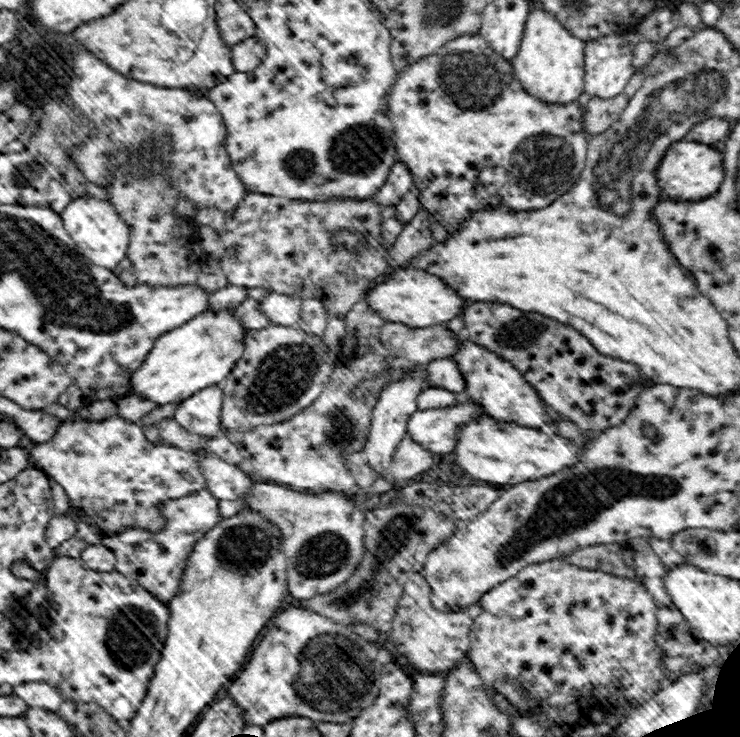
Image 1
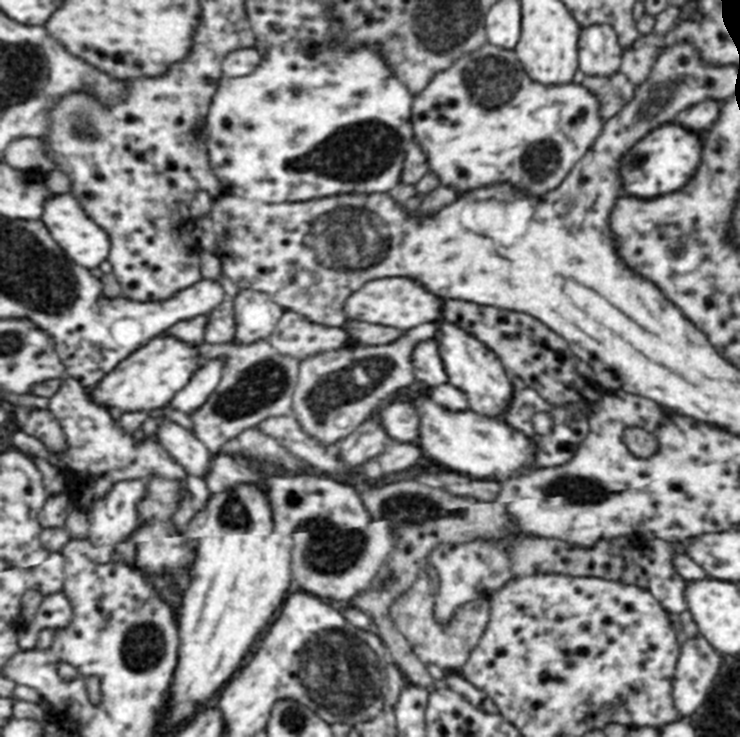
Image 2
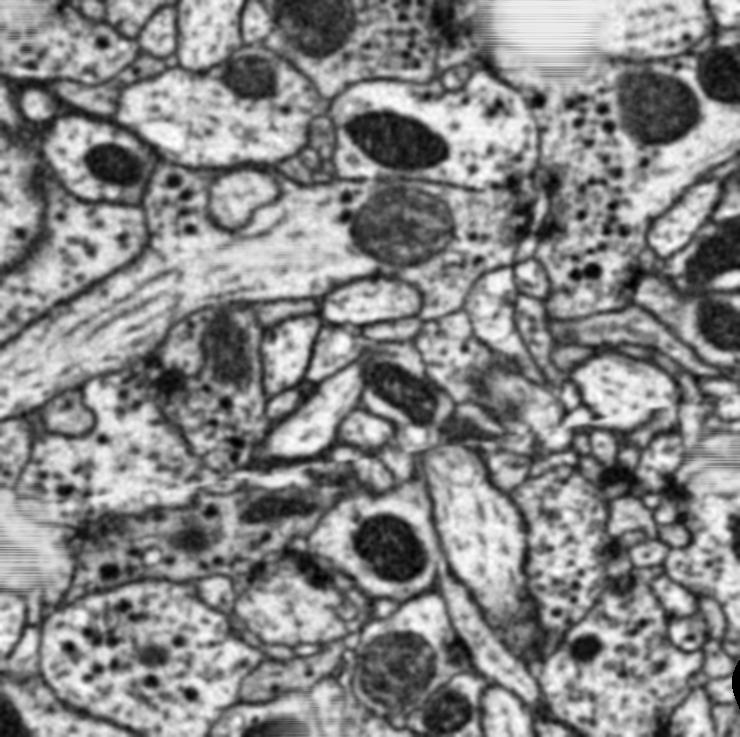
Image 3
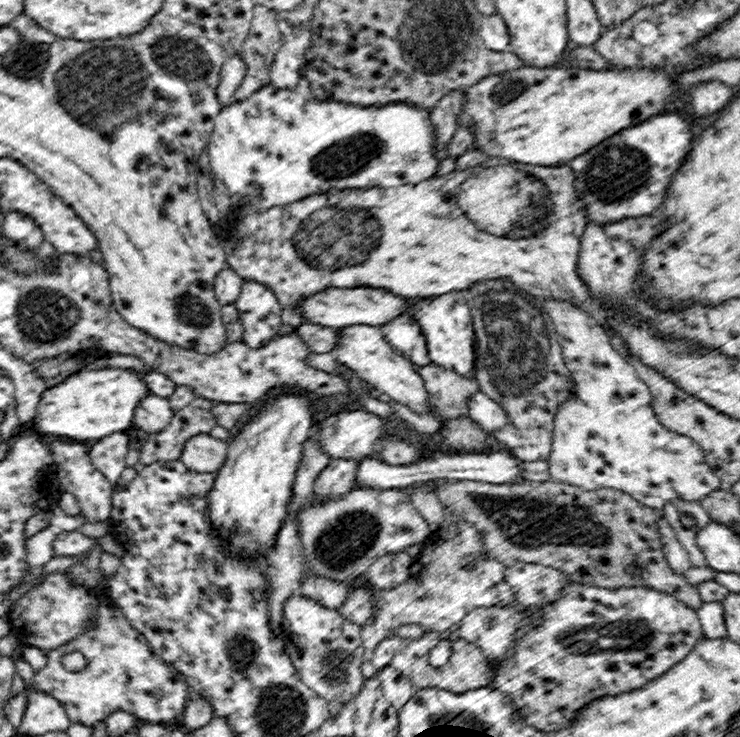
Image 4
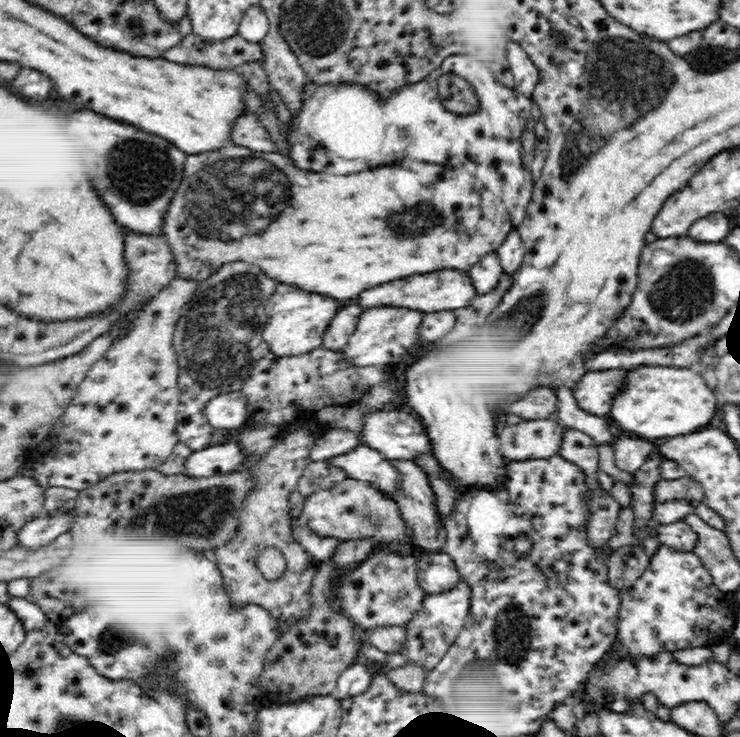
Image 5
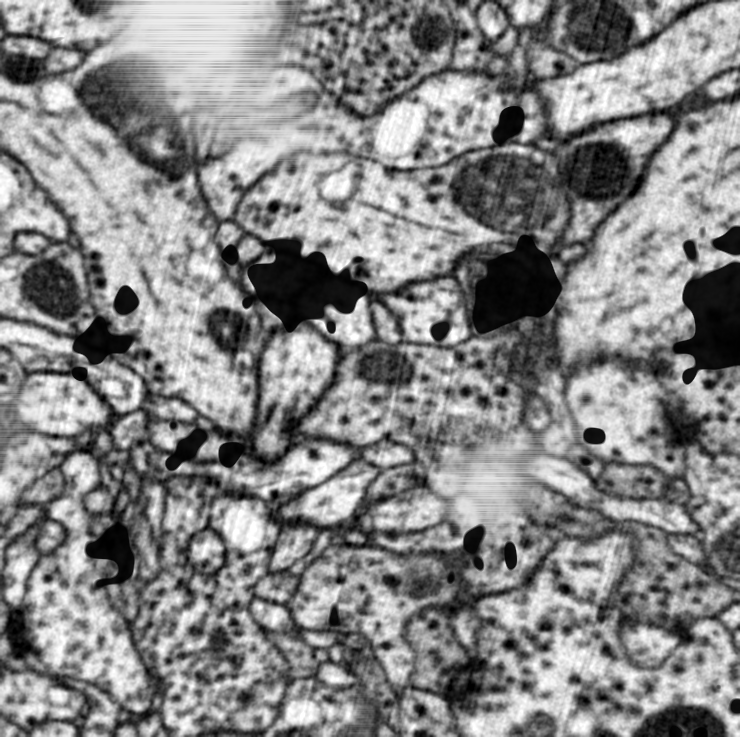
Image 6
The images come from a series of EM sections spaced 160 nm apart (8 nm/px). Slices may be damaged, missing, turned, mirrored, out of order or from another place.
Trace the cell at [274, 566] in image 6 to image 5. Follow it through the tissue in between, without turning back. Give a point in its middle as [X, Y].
[416, 497]

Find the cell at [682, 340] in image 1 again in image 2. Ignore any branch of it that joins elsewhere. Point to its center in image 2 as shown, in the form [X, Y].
[567, 269]

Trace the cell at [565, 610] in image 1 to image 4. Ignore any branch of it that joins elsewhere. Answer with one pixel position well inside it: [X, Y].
[599, 641]

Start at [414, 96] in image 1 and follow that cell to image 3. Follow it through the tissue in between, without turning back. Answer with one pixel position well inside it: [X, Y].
[253, 108]

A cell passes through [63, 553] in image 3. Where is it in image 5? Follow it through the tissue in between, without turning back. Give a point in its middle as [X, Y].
[18, 563]

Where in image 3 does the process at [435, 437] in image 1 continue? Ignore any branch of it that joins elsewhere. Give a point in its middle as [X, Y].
[360, 430]

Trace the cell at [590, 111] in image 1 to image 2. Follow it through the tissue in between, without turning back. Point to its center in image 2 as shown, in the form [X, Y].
[614, 93]

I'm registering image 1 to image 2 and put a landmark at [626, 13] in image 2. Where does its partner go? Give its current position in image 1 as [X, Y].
[632, 19]

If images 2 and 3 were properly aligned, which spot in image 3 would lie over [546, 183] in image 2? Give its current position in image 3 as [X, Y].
[199, 181]

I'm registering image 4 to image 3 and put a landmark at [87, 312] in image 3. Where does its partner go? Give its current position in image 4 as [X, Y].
[658, 324]

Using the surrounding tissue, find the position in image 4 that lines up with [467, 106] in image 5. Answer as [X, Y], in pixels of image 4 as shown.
[277, 133]

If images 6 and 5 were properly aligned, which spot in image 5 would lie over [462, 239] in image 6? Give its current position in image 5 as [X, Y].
[279, 240]

